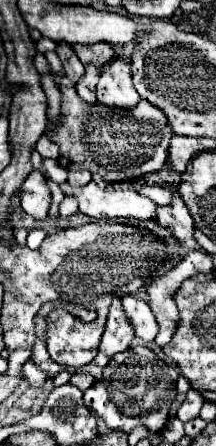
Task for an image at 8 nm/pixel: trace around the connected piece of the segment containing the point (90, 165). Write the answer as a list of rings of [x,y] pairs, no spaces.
[[[65,75],[55,77],[55,83],[63,95],[61,125],[53,131],[47,129],[47,133],[61,147],[61,157],[57,161],[63,169],[89,169],[91,173],[103,175],[105,181],[121,181],[135,179],[149,171],[159,171],[163,167],[173,133],[165,123],[165,115],[161,115],[161,111],[151,103],[139,101],[133,111],[109,111],[109,107],[101,107],[101,103],[89,105],[81,101],[75,93],[75,85],[69,83]]]

